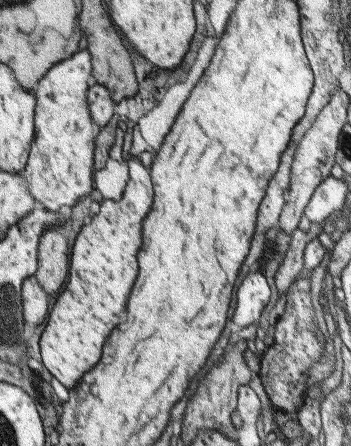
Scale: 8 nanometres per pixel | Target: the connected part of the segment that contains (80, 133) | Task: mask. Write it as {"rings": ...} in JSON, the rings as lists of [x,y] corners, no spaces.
{"rings":[[[83,50],[74,57],[62,61],[33,90],[39,96],[38,135],[28,168],[22,174],[28,179],[35,197],[51,211],[61,211],[65,205],[75,207],[81,198],[88,197],[95,191],[95,164],[97,155],[97,136],[101,126],[94,120],[91,109],[90,91],[94,84],[93,53]]]}

